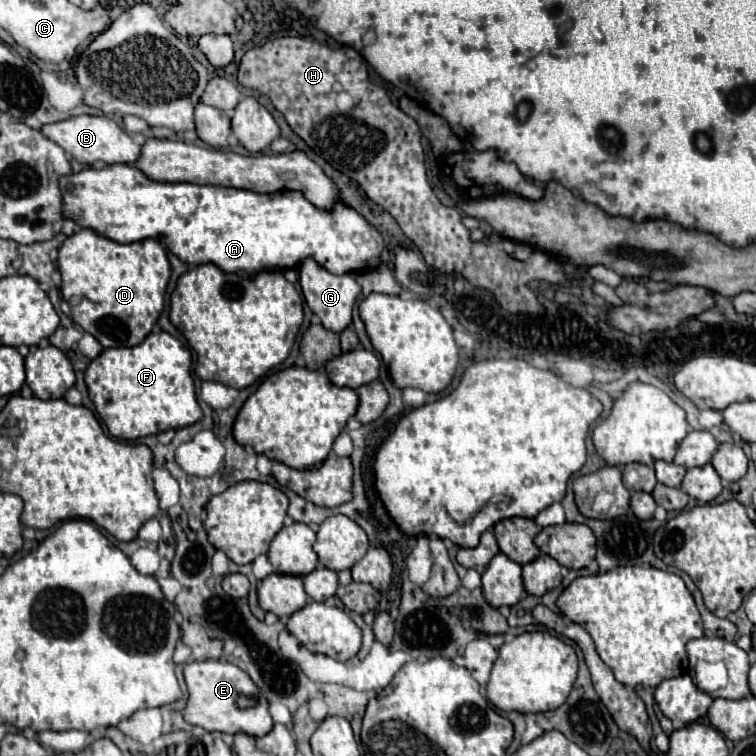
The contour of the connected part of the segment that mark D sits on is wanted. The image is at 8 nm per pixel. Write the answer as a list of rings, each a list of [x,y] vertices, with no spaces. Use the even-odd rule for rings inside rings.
[[[90,228],[66,238],[58,250],[62,274],[62,298],[72,308],[72,320],[92,334],[104,348],[136,346],[156,324],[170,280],[170,262],[162,244],[154,238],[118,244]]]

